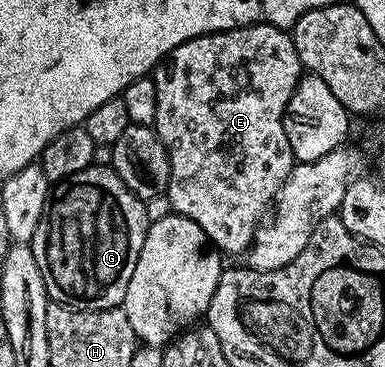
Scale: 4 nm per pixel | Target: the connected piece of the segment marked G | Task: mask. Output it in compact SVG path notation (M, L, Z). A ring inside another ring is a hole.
M93 165L74 173L68 179L59 180L51 188L48 209L38 225L31 241L31 249L42 269L42 281L53 303L75 307L77 311L105 311L120 307L126 297L126 285L134 277L134 265L138 265L139 253L149 227L145 200L139 199L108 165Z

